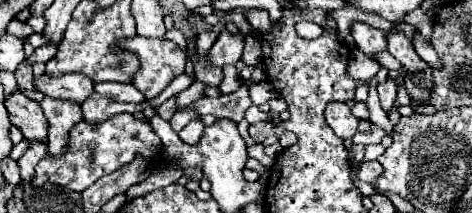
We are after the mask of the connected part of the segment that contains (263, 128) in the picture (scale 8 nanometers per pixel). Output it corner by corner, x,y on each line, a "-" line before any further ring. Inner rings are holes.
268,122
250,124
248,132
250,132
252,140
254,140
254,142
258,142
258,144
262,144
262,142
264,142
264,138
268,138
268,136
272,136
272,134
274,134
274,132
272,132
272,124
268,124

